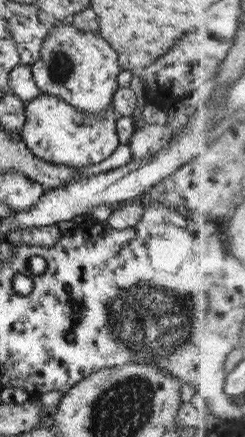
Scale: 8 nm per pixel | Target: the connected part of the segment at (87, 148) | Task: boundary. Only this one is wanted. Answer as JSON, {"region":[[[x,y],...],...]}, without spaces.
{"region":[[[40,92],[24,104],[26,120],[19,132],[20,139],[36,158],[46,164],[88,167],[108,158],[119,145],[115,122],[120,114],[114,113],[111,105],[98,115],[86,115],[56,96]]]}

